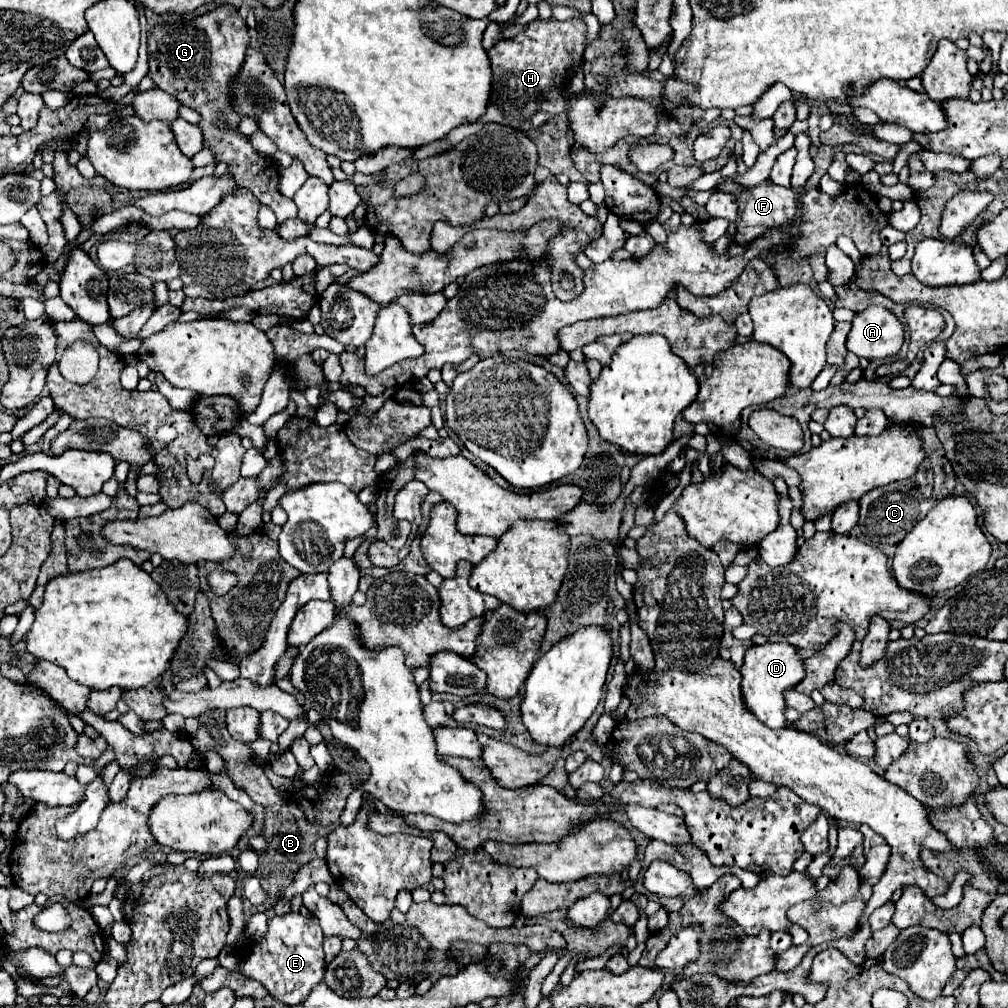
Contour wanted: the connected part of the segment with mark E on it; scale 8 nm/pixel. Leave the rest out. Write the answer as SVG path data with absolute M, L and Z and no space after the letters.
M286 914L274 916L268 922L268 932L254 940L246 954L240 956L238 972L244 978L260 982L268 994L288 1006L300 1004L310 990L324 980L324 952L322 952L322 930L318 926L318 918L302 916L302 914Z

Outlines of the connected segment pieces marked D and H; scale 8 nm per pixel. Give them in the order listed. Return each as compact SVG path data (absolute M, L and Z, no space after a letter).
M762 644L762 646L752 646L744 654L744 664L740 666L742 674L742 698L746 708L768 728L784 728L786 718L784 718L784 690L794 688L800 678L804 676L804 664L802 658L798 656L798 648L788 646L788 644Z
M536 18L518 36L500 40L490 48L492 92L480 120L514 124L516 130L530 130L558 116L566 108L564 82L568 72L576 68L584 56L584 32L586 24L578 18L566 22L558 22L554 18L544 22L542 18Z

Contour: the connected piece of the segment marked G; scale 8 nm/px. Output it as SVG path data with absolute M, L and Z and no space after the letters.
M230 4L218 6L202 16L182 18L172 24L158 24L148 36L148 76L160 90L180 98L184 106L190 106L202 116L198 126L204 130L204 146L214 152L216 162L226 162L236 182L248 188L260 200L260 204L270 206L278 224L282 224L296 218L298 208L278 190L276 162L258 154L248 136L238 134L236 128L240 116L232 114L232 106L228 106L228 78L232 78L232 74L236 74L236 70L240 70L244 64L248 44L248 26L240 18L238 8Z

